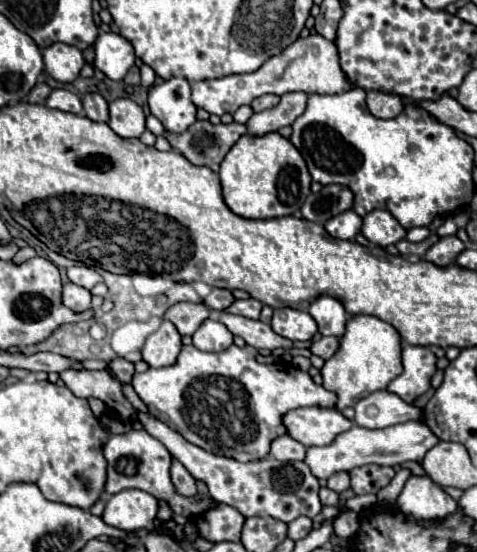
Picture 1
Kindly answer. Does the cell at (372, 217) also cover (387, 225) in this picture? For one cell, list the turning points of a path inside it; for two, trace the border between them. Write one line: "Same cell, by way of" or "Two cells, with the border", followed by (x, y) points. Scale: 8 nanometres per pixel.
Same cell, by way of (382, 215)

